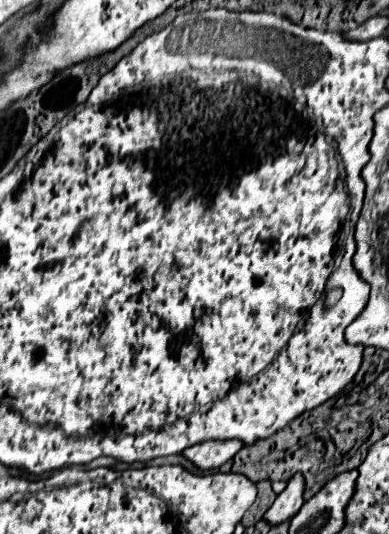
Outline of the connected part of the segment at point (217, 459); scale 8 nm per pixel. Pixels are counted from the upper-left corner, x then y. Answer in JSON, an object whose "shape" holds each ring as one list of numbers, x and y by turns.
{"shape":[[204,441,200,445,192,445,184,449,184,457,192,461,198,469,218,469,228,459,232,459,238,449,242,447,242,441]]}

